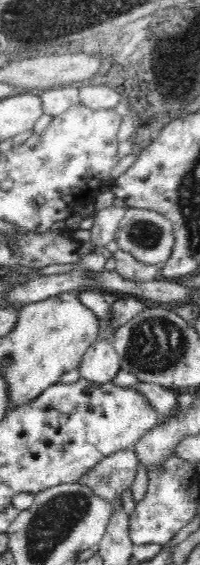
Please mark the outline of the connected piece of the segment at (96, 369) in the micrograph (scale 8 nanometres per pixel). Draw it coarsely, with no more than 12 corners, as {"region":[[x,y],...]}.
{"region":[[102,338],[86,350],[82,378],[112,382],[120,369],[113,343]]}

